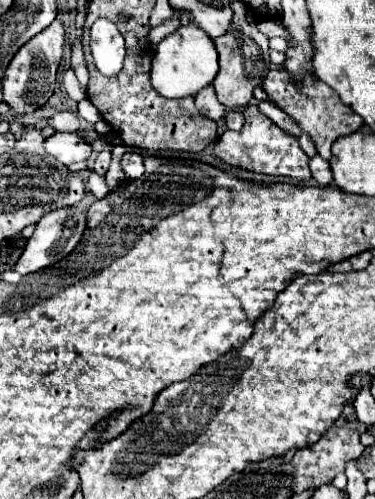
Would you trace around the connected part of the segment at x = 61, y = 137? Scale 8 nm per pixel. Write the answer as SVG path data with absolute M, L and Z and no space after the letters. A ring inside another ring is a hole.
M55 132L53 136L49 136L45 140L45 150L65 166L73 162L83 162L91 154L91 146L83 142L83 138L79 138L77 134L63 134L63 132Z

